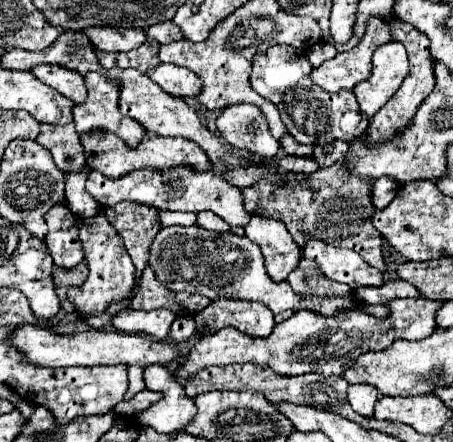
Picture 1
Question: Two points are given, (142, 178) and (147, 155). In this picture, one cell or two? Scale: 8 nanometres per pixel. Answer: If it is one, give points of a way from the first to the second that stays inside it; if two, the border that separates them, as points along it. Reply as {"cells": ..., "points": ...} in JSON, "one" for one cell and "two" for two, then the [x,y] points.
{"cells":"two","points":[[90,170],[103,173],[103,175],[111,179],[124,177],[127,173],[137,169],[166,169],[180,164],[190,165],[196,170],[211,170]]}

